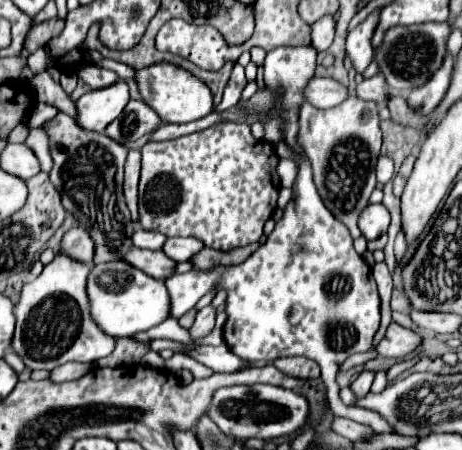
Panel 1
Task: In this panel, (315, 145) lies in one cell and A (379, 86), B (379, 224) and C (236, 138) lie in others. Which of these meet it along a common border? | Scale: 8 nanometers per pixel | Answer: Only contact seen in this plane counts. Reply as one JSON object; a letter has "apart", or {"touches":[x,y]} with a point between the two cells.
{"A":{"touches":[372,101]},"B":{"touches":[358,218]},"C":"apart"}

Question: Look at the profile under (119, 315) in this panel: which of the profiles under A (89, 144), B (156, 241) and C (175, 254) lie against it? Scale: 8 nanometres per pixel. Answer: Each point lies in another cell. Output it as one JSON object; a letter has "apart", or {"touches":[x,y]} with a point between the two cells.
{"A":{"touches":[106,261]},"B":"apart","C":"apart"}

